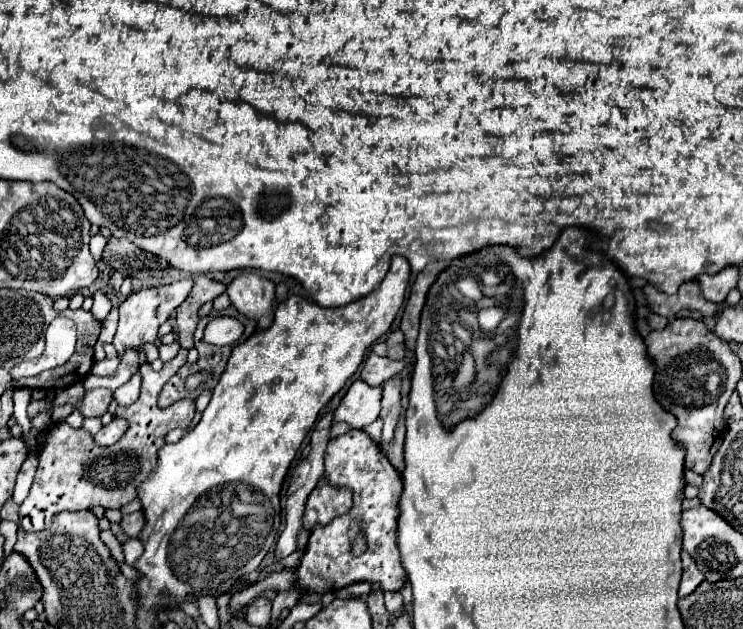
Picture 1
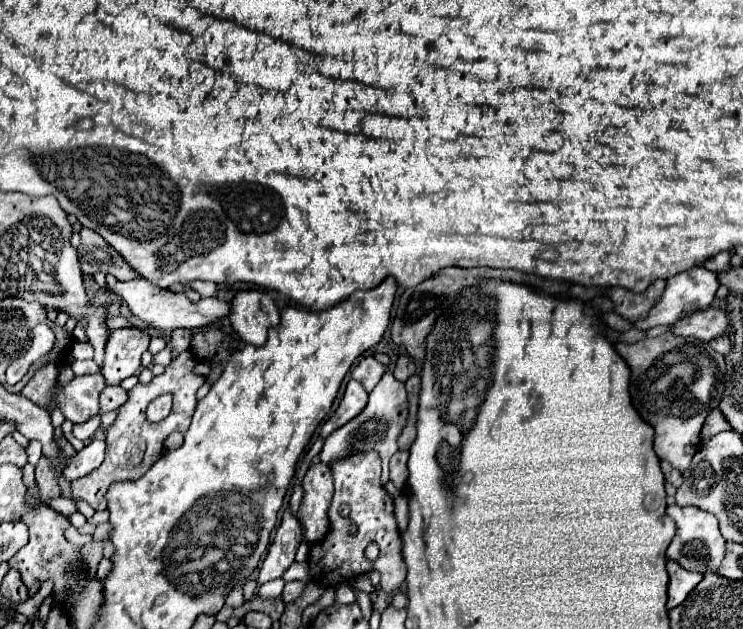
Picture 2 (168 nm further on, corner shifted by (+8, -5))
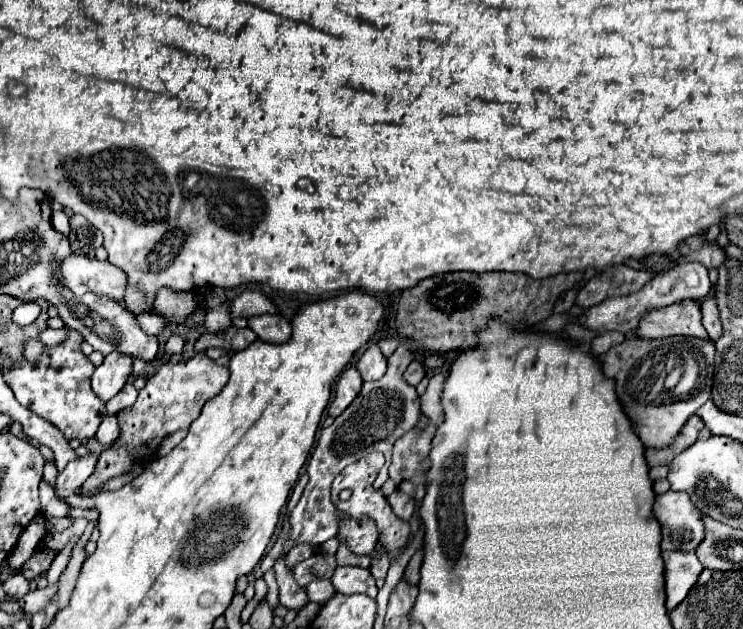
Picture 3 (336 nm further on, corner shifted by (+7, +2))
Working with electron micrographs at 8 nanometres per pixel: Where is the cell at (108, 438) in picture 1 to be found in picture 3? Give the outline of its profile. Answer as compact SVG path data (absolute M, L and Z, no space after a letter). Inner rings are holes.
M89 454L89 456L83 456L83 458L77 458L77 460L69 462L67 468L57 474L57 480L55 480L57 498L67 500L71 494L81 490L81 484L93 474L95 464L97 464L95 454Z

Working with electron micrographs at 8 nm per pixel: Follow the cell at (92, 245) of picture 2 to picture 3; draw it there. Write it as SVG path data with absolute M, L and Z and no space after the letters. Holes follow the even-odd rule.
M79 214L71 216L69 226L71 226L71 234L67 238L69 238L73 252L93 256L93 252L103 244L101 232L97 228L93 228L83 216L79 216Z

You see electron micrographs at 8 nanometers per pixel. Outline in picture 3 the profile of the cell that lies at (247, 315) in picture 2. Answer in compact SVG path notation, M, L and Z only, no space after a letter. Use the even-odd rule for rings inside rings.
M253 316L249 318L249 328L259 336L259 340L273 344L283 344L291 336L291 324L283 316Z

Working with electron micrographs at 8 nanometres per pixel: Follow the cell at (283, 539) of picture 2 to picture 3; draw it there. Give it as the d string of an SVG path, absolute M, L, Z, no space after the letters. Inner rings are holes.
M277 560L275 566L273 566L275 574L277 574L277 584L279 584L279 602L281 606L285 606L287 610L301 610L309 598L307 598L307 592L305 588L301 588L295 580L293 580L293 574L287 570L285 566L285 560Z

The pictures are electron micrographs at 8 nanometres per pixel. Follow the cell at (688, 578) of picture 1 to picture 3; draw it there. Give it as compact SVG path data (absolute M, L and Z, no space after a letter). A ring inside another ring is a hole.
M663 552L665 560L665 588L667 588L667 610L671 612L685 600L693 584L697 582L703 566L695 552Z

